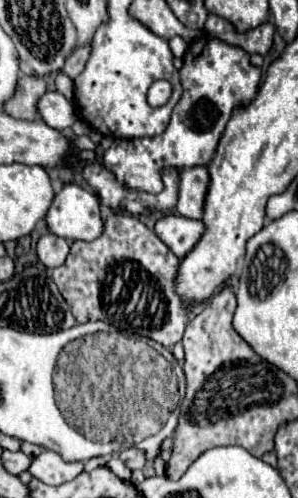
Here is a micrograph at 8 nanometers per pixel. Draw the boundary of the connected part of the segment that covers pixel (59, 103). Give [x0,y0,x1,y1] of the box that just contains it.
[37,91,77,131]

